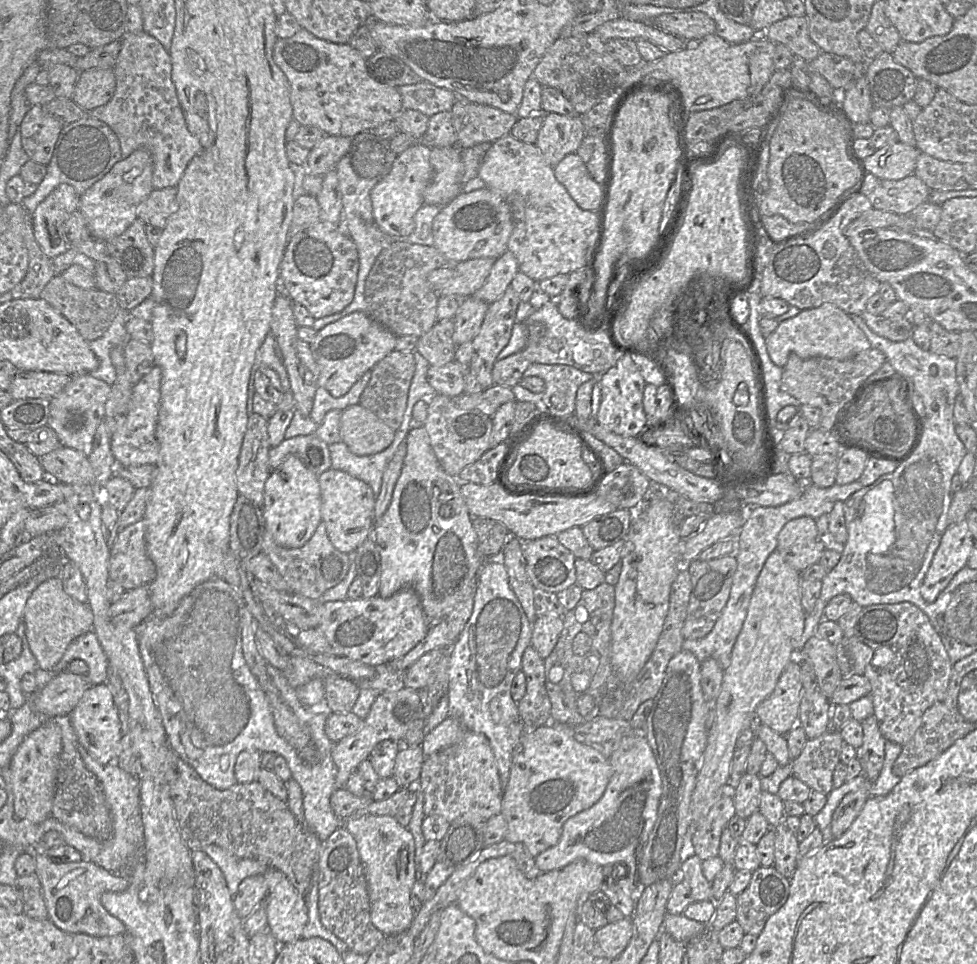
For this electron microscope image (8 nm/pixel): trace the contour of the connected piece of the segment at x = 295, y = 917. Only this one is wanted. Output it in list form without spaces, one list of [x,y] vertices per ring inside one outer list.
[[[268,867],[263,875],[268,886],[266,910],[269,931],[278,943],[300,939],[308,921],[304,895],[274,867]]]

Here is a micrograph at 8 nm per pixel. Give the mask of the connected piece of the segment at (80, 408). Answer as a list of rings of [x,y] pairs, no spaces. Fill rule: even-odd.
[[[89,374],[73,376],[64,390],[50,400],[47,425],[52,428],[62,446],[81,451],[89,456],[97,426],[104,418],[104,405],[109,397],[111,386]]]

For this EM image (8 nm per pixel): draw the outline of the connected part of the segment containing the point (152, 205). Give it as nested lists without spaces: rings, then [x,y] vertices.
[[[153,189],[137,207],[137,217],[154,227],[164,229],[170,215],[177,210],[177,189]]]

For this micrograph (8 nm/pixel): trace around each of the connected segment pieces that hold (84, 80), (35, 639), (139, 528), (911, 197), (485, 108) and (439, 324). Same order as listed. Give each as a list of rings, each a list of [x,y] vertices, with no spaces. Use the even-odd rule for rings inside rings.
[[[113,69],[79,71],[72,100],[86,111],[107,104],[116,89]]]
[[[53,577],[39,585],[31,594],[26,603],[22,621],[25,624],[27,641],[38,668],[46,671],[55,668],[74,639],[89,631],[93,631],[94,618],[89,605],[69,596],[64,591],[62,580],[59,577]]]
[[[142,518],[120,530],[110,549],[109,579],[121,584],[126,591],[148,585],[156,576],[156,566],[147,552],[146,522]]]
[[[868,174],[860,192],[875,209],[898,215],[910,215],[918,206],[928,202],[930,188],[916,175],[900,180],[887,180]]]
[[[458,98],[451,109],[457,133],[457,147],[469,148],[484,142],[494,142],[510,134],[518,117],[486,104]]]
[[[453,319],[437,320],[434,326],[419,337],[417,351],[432,366],[443,366],[455,360],[456,345],[452,335]]]

